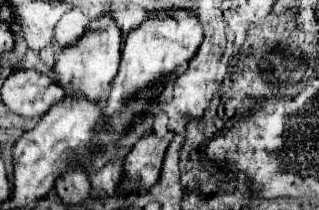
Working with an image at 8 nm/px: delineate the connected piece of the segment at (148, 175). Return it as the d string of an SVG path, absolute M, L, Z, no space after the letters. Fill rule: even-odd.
M148 134L148 136L142 136L134 144L134 148L130 150L130 154L124 160L124 164L126 164L126 176L130 176L130 188L134 188L134 192L136 190L148 190L158 180L160 170L162 170L164 152L166 152L166 148L168 148L168 144L170 144L172 138L174 136L162 136L162 138L158 138L156 134Z

